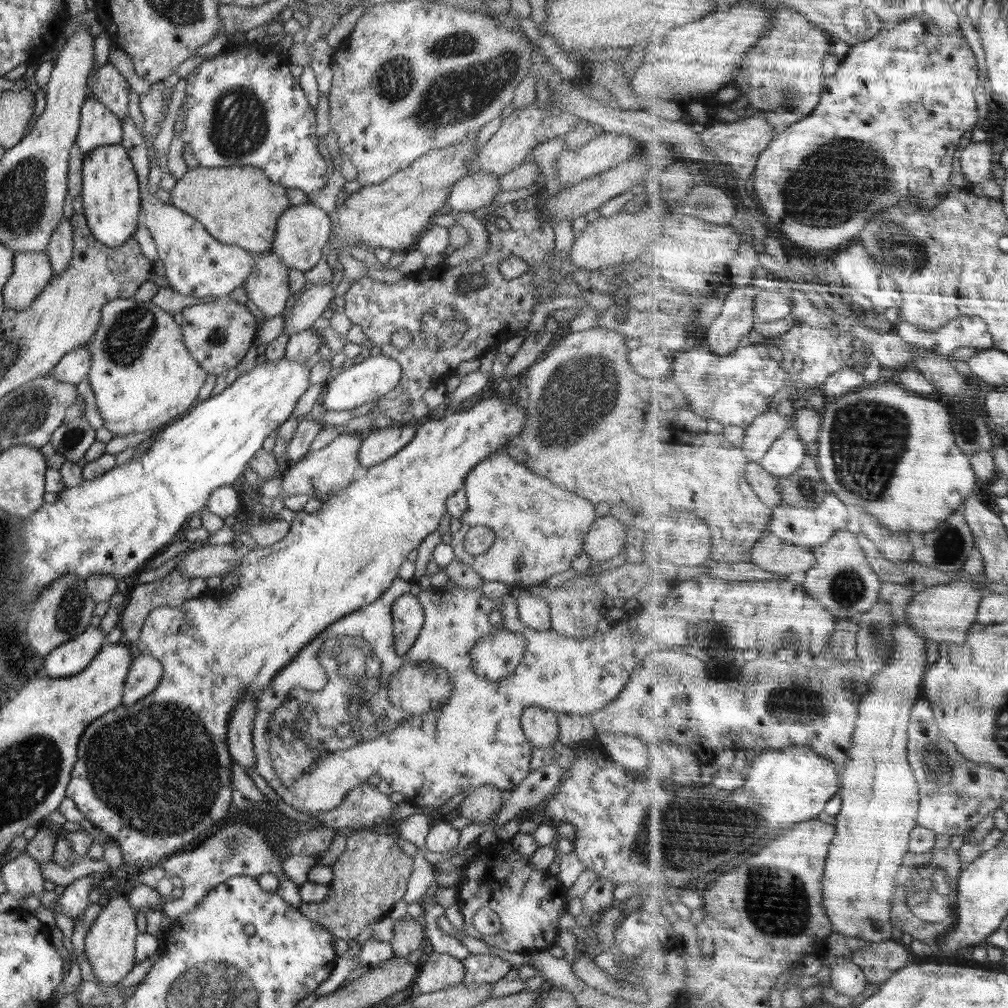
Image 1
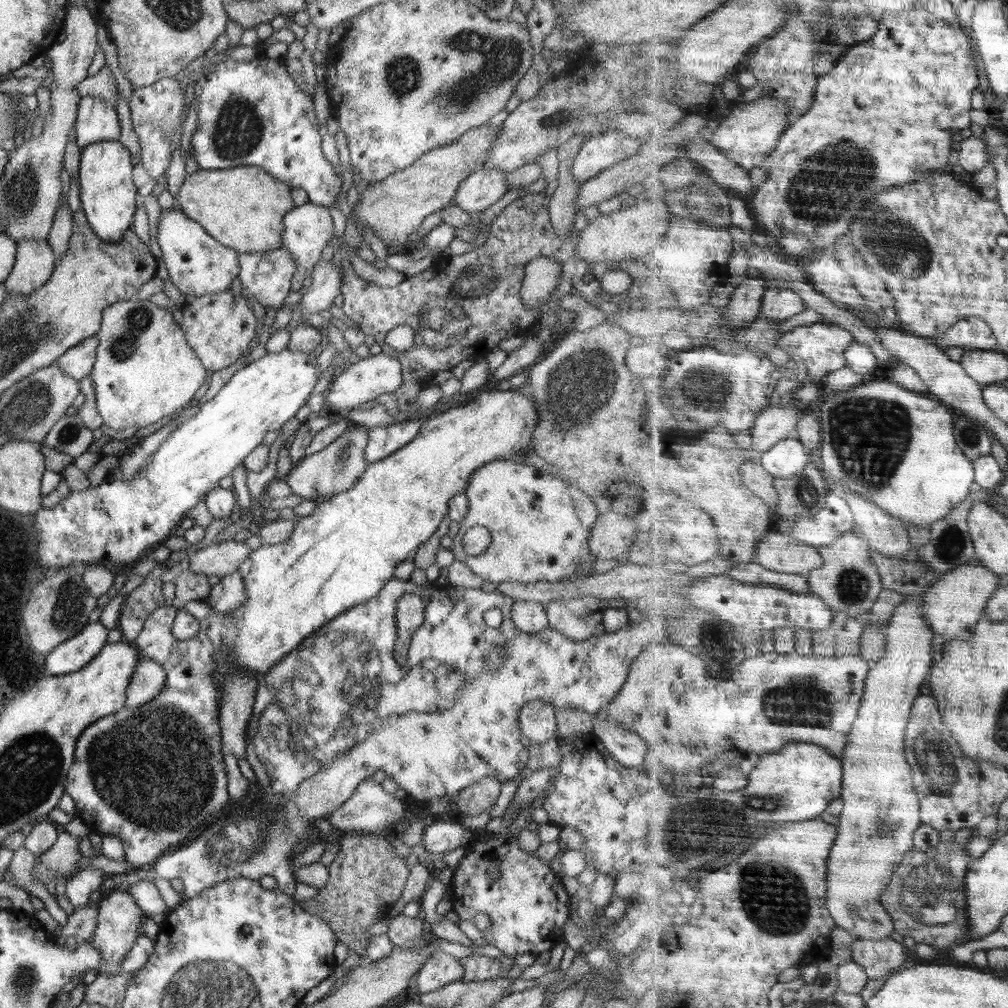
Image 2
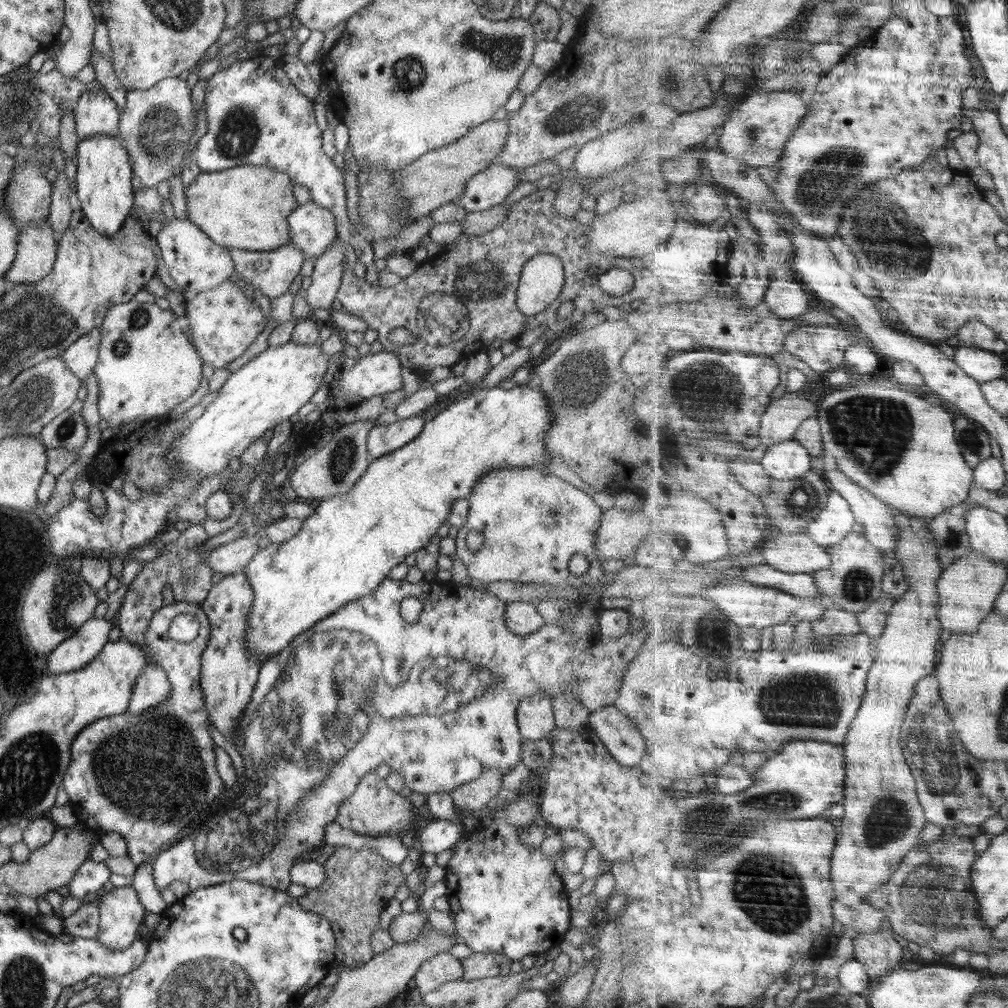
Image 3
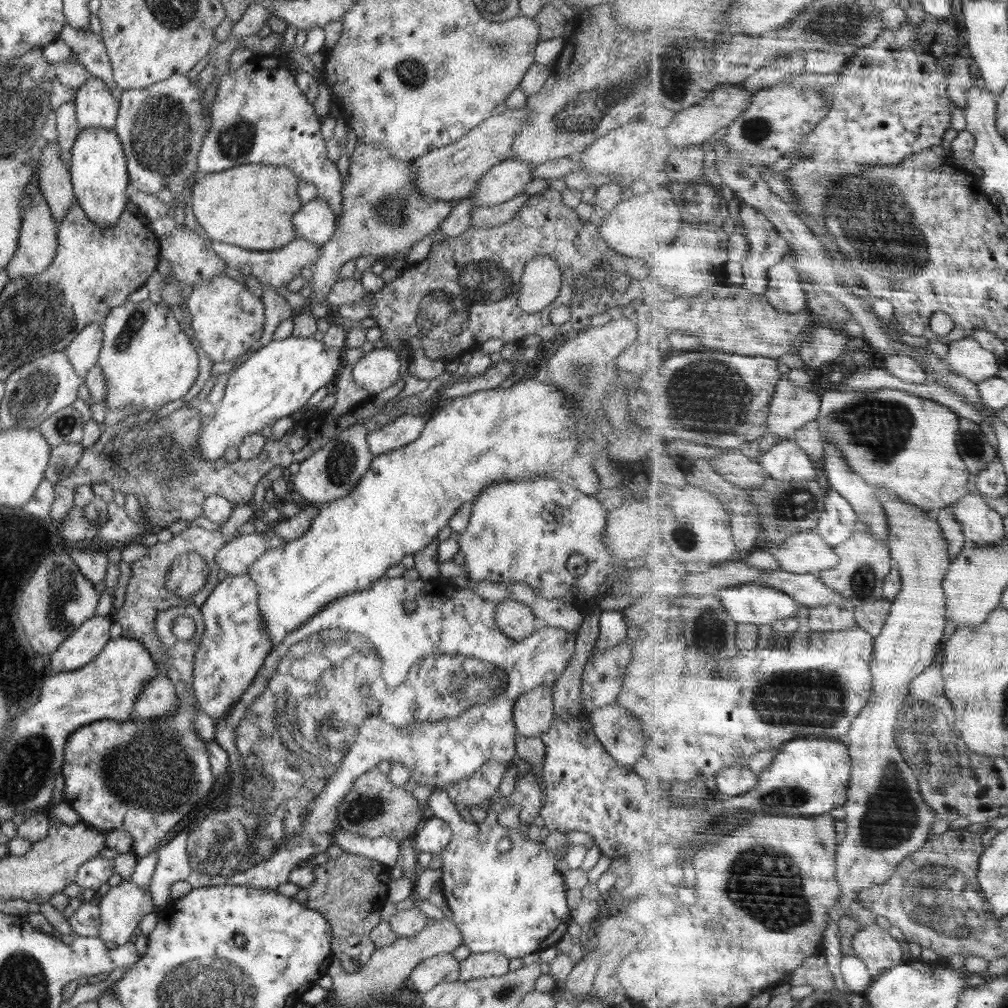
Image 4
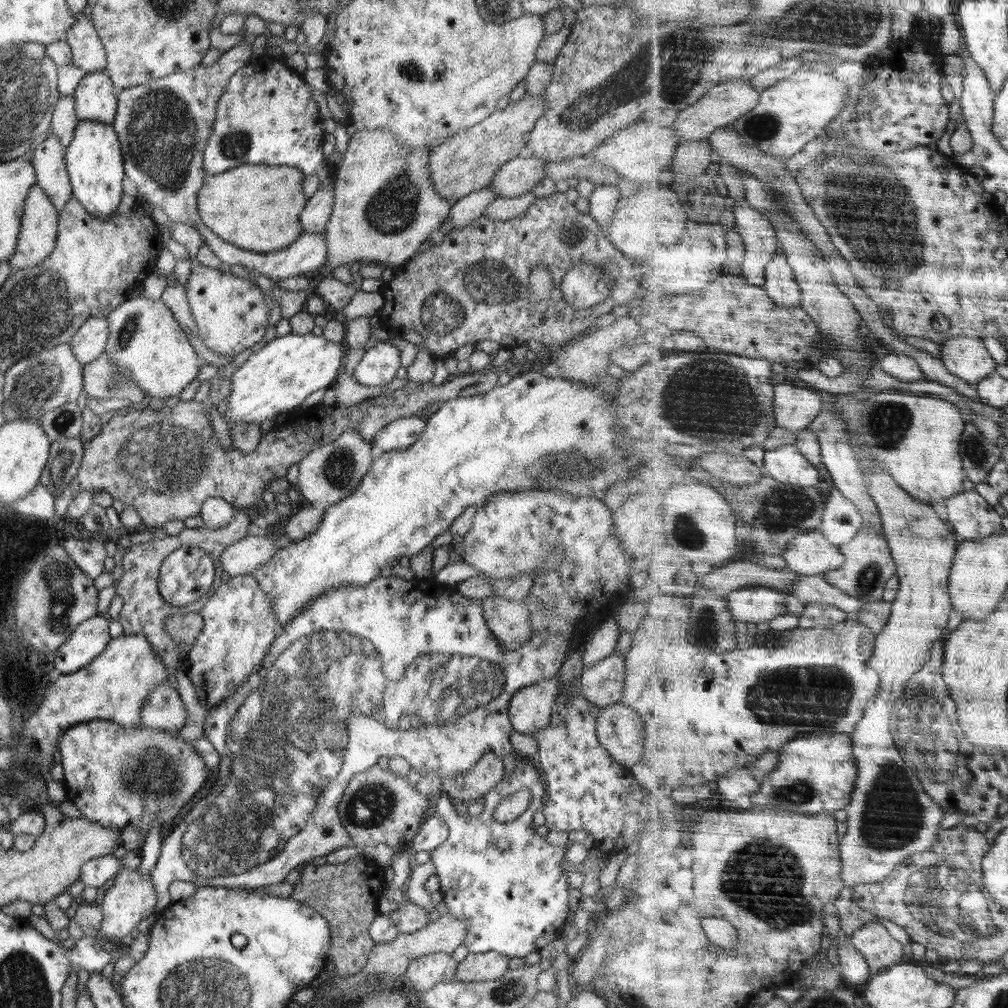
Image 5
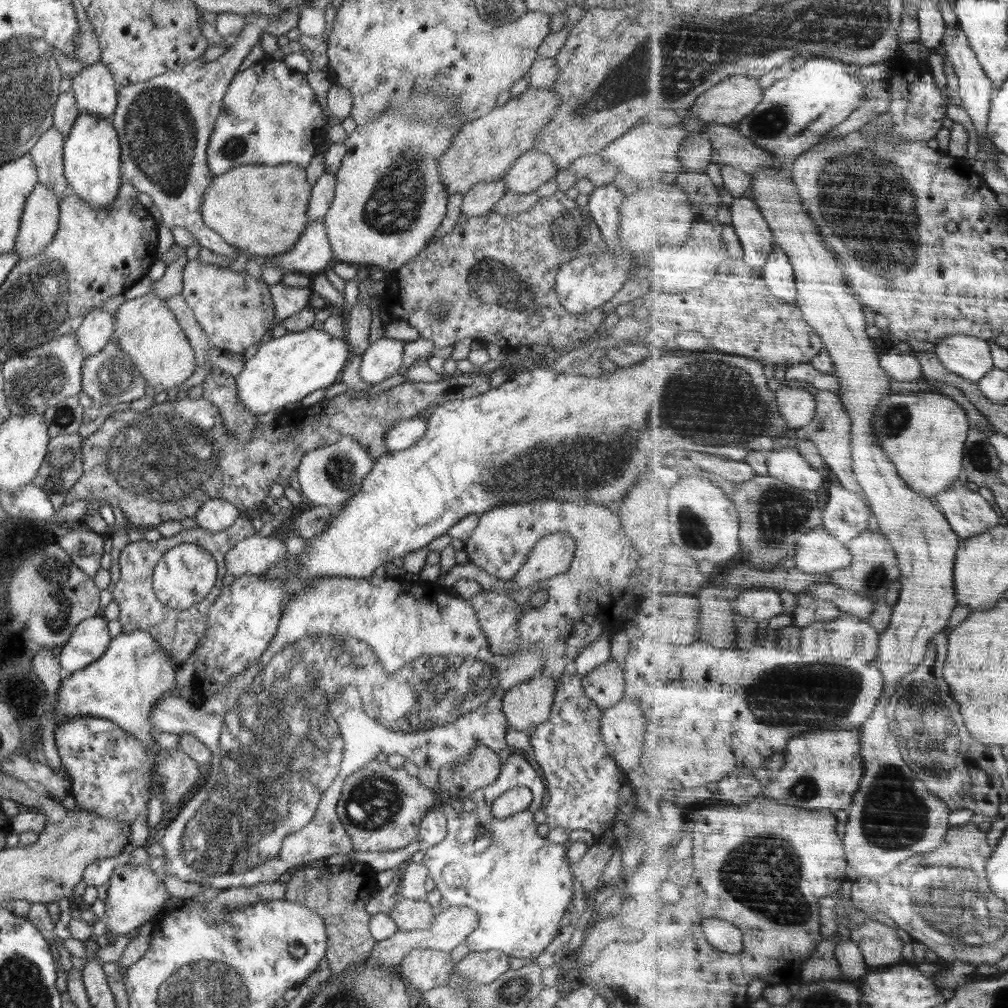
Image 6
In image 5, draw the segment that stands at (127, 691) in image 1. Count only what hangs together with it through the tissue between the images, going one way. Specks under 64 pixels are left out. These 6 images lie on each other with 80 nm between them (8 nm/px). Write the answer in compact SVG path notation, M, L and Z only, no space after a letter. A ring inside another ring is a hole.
M167 679L152 691L140 711L141 724L154 730L180 731L186 724L187 710L176 685Z

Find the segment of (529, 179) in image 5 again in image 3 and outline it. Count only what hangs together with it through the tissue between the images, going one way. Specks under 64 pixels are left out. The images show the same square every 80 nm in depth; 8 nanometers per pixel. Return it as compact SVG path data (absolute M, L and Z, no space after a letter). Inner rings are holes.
M494 162L468 181L456 204L467 212L482 212L503 204L519 183L519 169Z

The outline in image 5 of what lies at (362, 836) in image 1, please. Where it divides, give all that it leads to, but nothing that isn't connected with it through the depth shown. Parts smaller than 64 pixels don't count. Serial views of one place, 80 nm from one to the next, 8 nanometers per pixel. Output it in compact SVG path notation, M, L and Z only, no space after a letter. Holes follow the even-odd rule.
M351 858L350 860L347 860L346 862L343 862L342 864L330 864L325 863L322 865L314 865L312 862L309 864L305 864L301 867L301 877L298 882L295 882L294 890L292 891L291 898L295 899L297 902L300 902L304 904L305 906L312 907L314 911L318 912L327 922L330 927L330 940L331 945L329 946L329 951L327 952L328 960L331 960L333 962L334 970L336 971L337 976L353 976L357 972L361 971L361 968L367 963L367 960L369 959L369 956L371 955L372 947L375 945L375 942L372 940L372 937L369 935L369 928L370 925L372 925L372 922L374 922L374 918L379 915L378 912L378 903L381 899L382 892L387 887L387 880L384 878L384 869L385 867L380 865L376 860L372 858Z

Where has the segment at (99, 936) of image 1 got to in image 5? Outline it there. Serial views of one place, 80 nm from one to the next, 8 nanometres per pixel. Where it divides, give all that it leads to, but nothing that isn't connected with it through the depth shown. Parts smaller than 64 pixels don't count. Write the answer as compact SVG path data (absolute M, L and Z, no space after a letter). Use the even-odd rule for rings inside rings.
M120 869L111 886L102 898L100 910L102 912L102 937L119 942L121 938L134 935L136 928L142 920L150 915L157 915L155 911L157 892L153 887L151 875L143 875L138 869Z

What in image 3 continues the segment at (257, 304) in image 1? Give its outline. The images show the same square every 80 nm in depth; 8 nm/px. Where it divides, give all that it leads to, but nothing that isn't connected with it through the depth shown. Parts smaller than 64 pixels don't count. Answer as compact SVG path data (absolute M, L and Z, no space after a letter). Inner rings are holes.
M286 244L271 251L247 251L242 249L228 248L234 268L240 276L240 282L252 285L254 290L258 288L269 300L284 296L300 274L300 268L304 264L305 256L296 245Z

